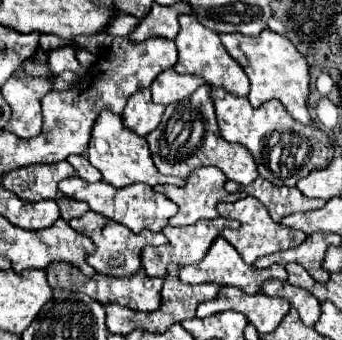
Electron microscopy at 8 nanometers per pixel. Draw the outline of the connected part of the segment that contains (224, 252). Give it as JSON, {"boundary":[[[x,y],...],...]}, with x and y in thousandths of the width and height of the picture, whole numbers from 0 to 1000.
{"boundary":[[[635,697],[635,709],[623,709],[623,721],[611,726],[611,744],[599,750],[599,762],[576,779],[541,779],[523,785],[523,821],[535,832],[570,838],[570,832],[635,832],[635,838],[681,838],[699,844],[705,856],[746,868],[757,856],[757,844],[769,838],[769,826],[781,821],[822,821],[833,826],[833,785],[822,779],[792,779],[781,791],[751,791],[740,779],[716,779],[699,756],[699,744],[687,738],[687,726],[675,715],[664,715],[652,697]]]}

